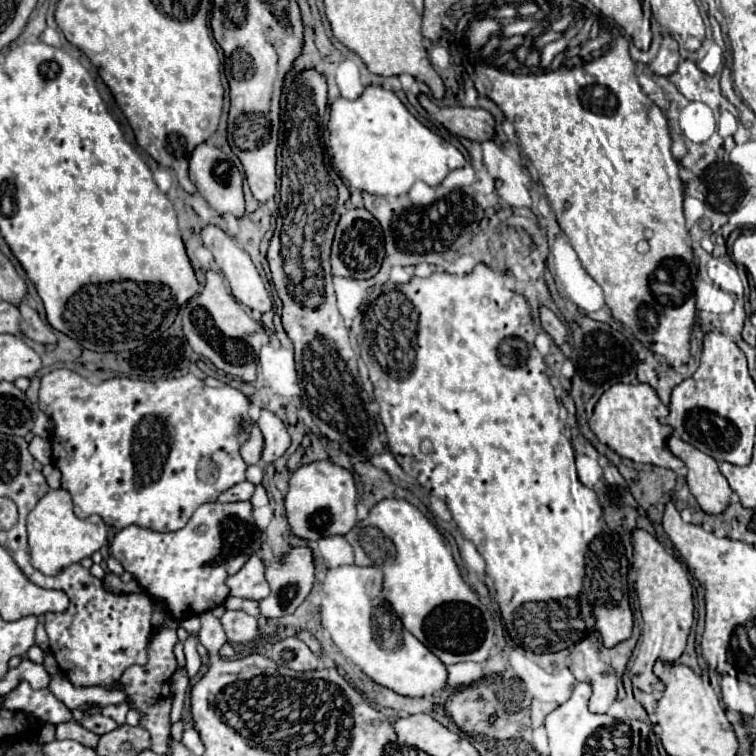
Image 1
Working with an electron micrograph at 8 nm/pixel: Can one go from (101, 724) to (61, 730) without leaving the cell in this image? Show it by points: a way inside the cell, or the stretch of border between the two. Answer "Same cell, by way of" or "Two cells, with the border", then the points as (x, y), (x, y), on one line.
Two cells, with the border (79, 721), (79, 723), (84, 728), (86, 728), (86, 730), (94, 732), (94, 734), (97, 734), (99, 737)

